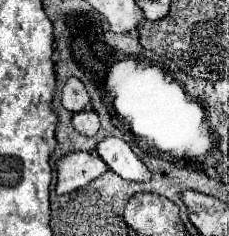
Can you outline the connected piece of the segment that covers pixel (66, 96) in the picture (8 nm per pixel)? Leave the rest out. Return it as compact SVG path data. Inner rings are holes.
M68 78L68 82L62 88L60 102L62 102L62 106L66 110L80 112L80 110L86 110L88 108L90 96L88 96L88 92L84 90L84 84L78 78Z

